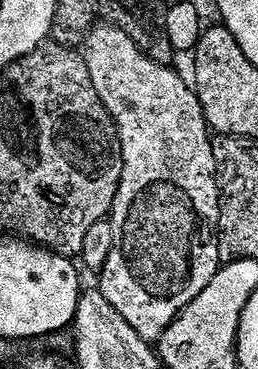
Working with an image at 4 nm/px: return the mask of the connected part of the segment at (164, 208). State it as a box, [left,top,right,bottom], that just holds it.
[82,22,222,342]

